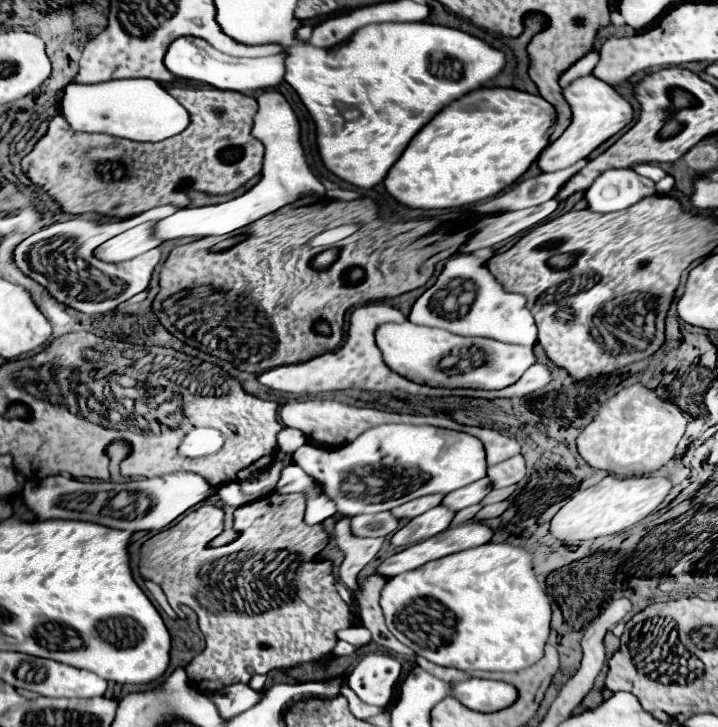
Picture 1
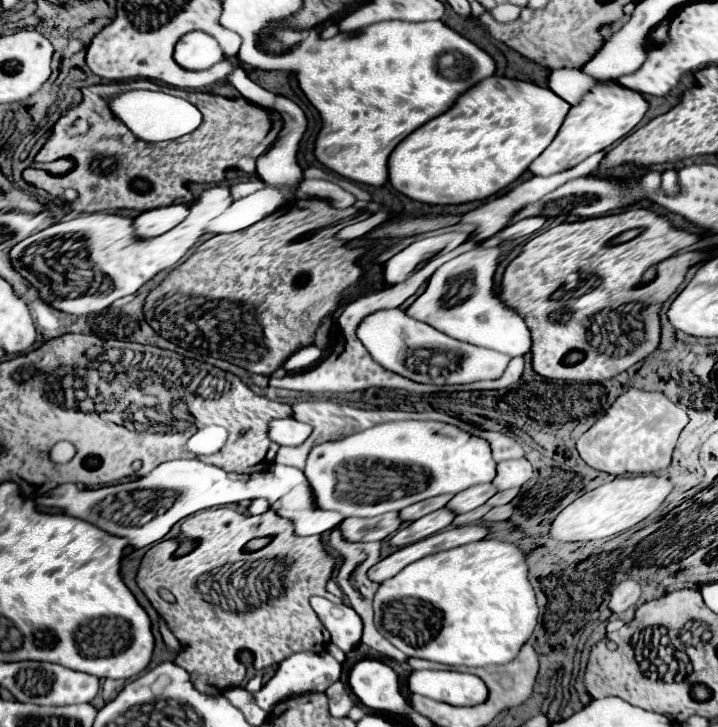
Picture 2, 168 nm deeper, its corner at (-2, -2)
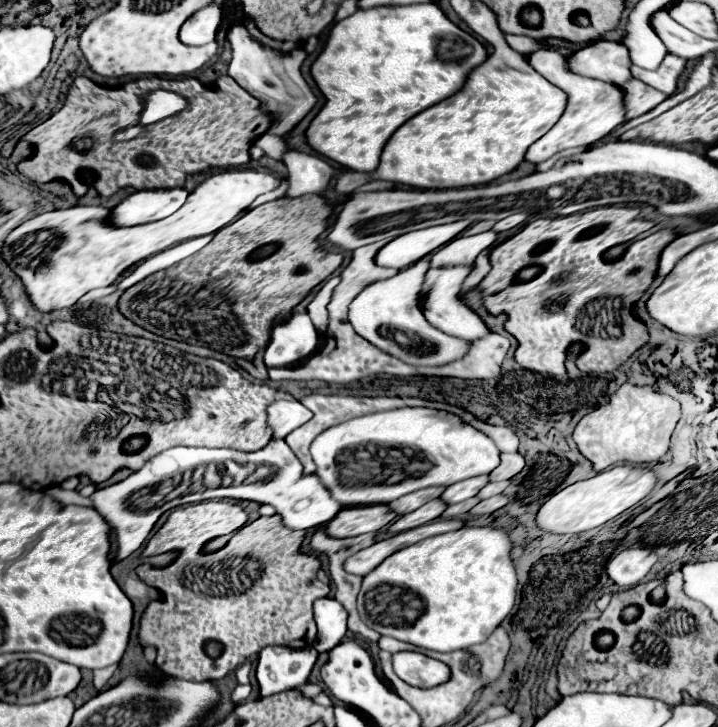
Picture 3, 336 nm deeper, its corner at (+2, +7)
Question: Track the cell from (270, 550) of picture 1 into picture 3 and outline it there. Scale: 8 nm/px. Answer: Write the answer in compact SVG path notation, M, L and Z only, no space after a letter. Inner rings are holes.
M207 500L201 504L175 508L169 514L167 522L153 534L153 538L143 548L145 558L175 550L177 552L175 564L169 564L163 568L141 564L135 570L145 584L161 592L161 598L155 602L149 602L147 608L143 610L143 616L139 622L139 634L137 634L139 644L143 648L147 646L157 648L155 666L167 676L205 682L205 680L225 678L243 660L257 654L265 646L271 646L271 644L289 646L289 648L307 646L305 634L309 624L313 622L313 600L327 596L329 586L315 580L315 574L321 562L313 554L299 552L303 538L305 538L305 532L283 526L277 514L271 518L261 516L253 522L247 522L247 512L239 504L227 502L227 500ZM223 534L233 534L225 548L217 552L203 550L203 546L209 540ZM209 640L217 640L223 646L217 660L205 654L205 642Z

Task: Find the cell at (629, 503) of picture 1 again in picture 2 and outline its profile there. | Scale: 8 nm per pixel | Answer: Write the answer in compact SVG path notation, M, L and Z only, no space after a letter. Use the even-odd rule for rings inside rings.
M637 475L637 477L615 477L613 481L581 495L569 507L565 507L553 521L549 535L555 541L593 541L623 533L649 517L673 491L667 477L661 475Z

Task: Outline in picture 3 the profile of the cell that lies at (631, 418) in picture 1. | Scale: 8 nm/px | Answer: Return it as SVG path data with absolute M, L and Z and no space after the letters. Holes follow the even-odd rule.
M627 382L611 395L607 404L581 418L581 422L575 426L573 440L579 452L593 464L595 472L623 462L657 462L661 456L665 456L671 432L675 430L679 418L681 404L675 398L655 392L651 386L633 386Z

